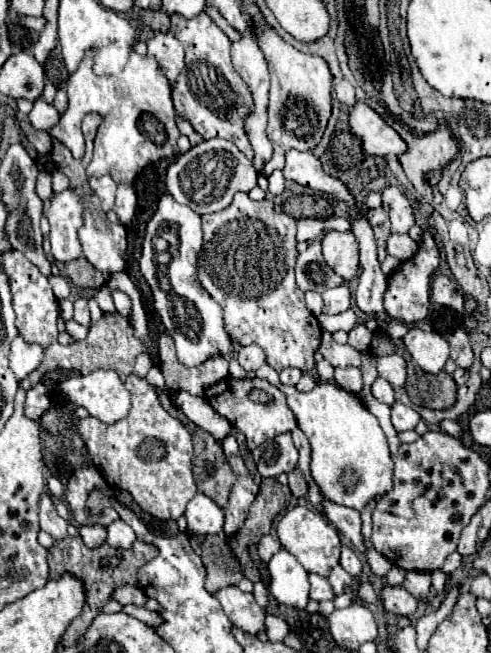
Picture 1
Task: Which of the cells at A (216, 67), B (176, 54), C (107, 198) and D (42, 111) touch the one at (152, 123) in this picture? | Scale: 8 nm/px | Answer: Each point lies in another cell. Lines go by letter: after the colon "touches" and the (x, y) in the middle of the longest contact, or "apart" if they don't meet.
A: touches (172, 101)
B: touches (160, 67)
C: touches (105, 175)
D: touches (54, 124)

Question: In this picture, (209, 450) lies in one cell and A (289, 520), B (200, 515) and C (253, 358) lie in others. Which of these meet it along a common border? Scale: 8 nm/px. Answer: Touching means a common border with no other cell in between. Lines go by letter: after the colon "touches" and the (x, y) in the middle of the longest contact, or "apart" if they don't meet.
A: apart
B: touches (211, 499)
C: apart

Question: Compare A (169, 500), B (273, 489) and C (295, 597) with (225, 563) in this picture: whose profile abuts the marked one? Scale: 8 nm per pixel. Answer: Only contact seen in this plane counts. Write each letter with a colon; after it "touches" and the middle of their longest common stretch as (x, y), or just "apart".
A: apart
B: touches (236, 558)
C: apart

